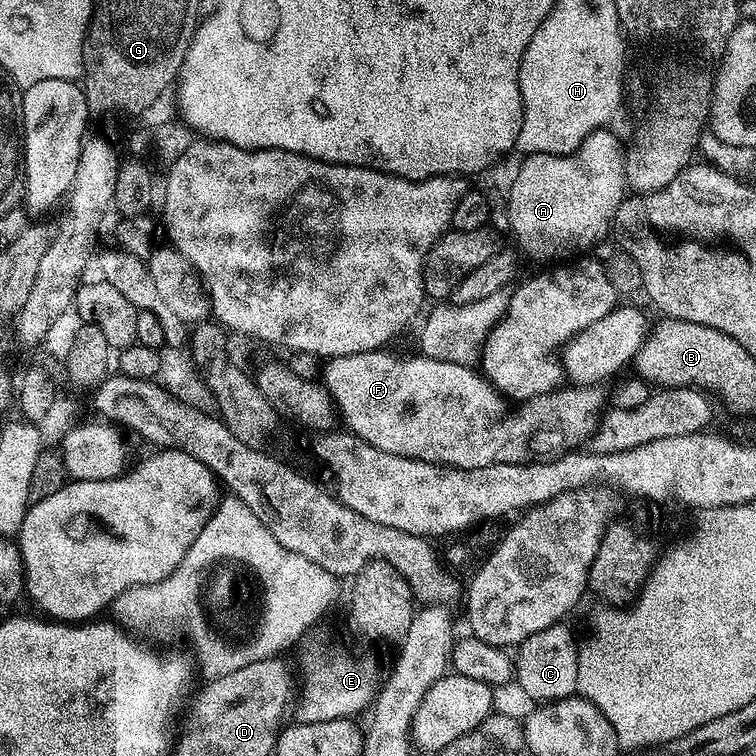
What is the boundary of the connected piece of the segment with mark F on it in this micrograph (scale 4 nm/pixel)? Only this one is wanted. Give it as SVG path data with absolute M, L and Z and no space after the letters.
M377 350L333 356L325 364L328 365L324 368L322 383L336 404L339 419L348 423L349 433L386 454L430 460L450 468L485 468L495 464L534 464L541 460L555 460L557 456L577 451L583 445L580 443L588 435L593 435L602 414L601 389L596 386L557 387L551 392L519 401L513 407L516 409L508 412L509 401L475 367L432 360L421 354L415 354L409 360L399 360L388 350Z

